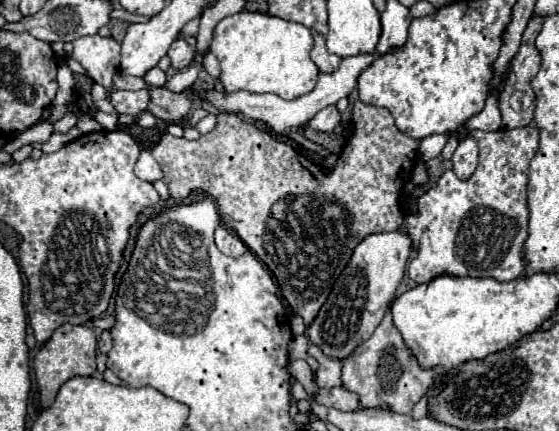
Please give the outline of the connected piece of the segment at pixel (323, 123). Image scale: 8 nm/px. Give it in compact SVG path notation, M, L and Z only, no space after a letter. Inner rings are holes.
M326 106L322 108L312 120L310 120L310 126L316 130L316 132L334 132L334 128L340 124L340 112L336 106Z

